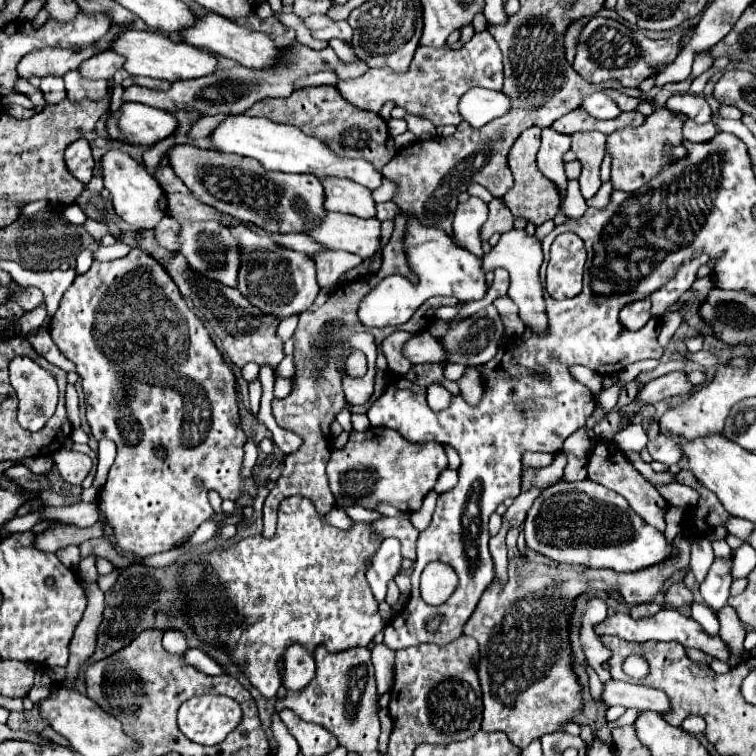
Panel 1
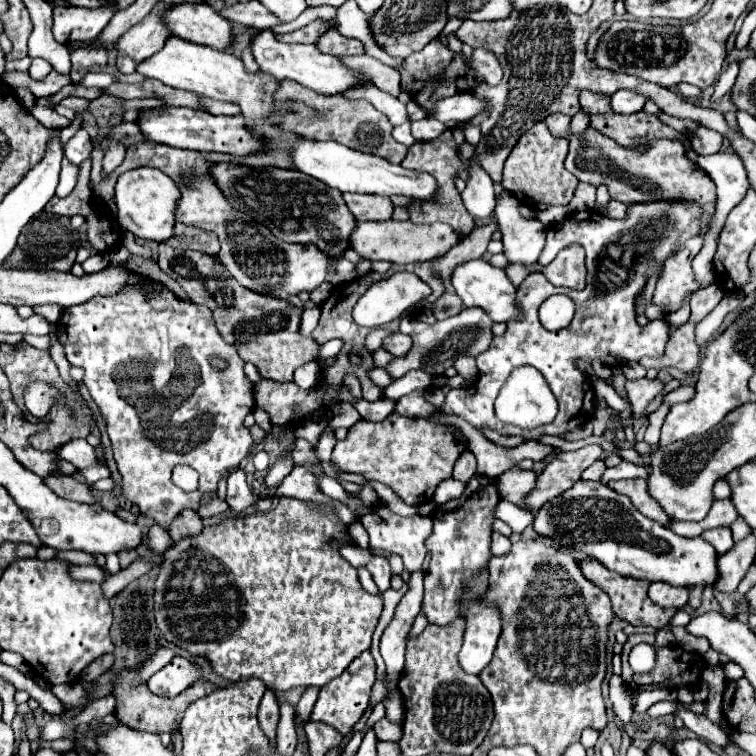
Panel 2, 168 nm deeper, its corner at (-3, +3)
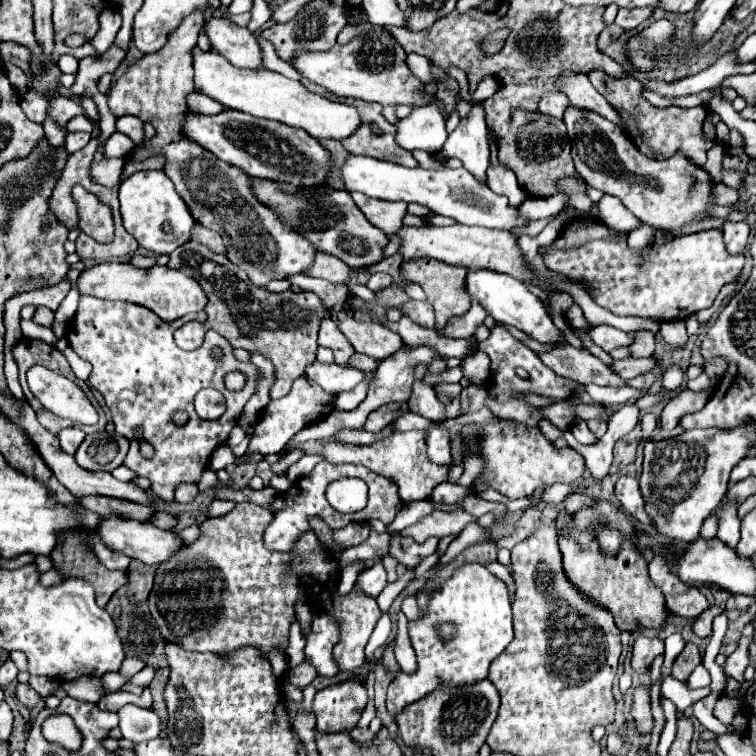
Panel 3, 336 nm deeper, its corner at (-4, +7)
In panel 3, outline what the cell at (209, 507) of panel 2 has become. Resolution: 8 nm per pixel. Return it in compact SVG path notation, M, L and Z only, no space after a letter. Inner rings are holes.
M206 468L206 470L202 472L200 480L198 480L198 488L200 488L200 492L206 492L206 490L216 488L216 486L218 486L218 478L216 478L216 474L214 474L210 468Z

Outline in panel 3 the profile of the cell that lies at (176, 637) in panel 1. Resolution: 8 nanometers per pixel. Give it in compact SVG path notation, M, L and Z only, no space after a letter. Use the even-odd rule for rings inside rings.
M124 706L118 710L118 716L122 736L130 738L132 742L144 742L160 734L160 718L154 712L136 706Z

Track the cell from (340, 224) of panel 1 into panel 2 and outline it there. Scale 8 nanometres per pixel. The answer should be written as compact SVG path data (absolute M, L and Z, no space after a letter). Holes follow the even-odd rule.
M381 220L381 222L357 222L355 232L351 232L351 248L369 260L389 260L395 264L423 262L435 256L445 254L459 242L457 232L449 224L433 224L419 226L413 222L397 222L397 220Z

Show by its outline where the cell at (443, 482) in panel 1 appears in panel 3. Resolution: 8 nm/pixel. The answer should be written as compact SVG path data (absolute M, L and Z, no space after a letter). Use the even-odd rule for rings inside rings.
M444 482L440 486L434 488L432 492L432 500L434 502L444 502L444 504L456 504L462 496L466 496L470 492L470 488L460 488L458 484L452 484L452 482Z

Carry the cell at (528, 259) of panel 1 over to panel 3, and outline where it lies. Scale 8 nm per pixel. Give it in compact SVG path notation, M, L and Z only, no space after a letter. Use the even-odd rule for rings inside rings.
M500 162L490 164L488 172L486 172L486 184L494 192L508 196L512 206L520 206L526 200L524 190L520 188L520 184L516 180L516 174L506 164L500 164Z

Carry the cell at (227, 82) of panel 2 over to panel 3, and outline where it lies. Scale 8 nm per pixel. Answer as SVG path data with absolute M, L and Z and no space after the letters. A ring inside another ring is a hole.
M194 48L194 70L196 70L196 78L194 78L196 88L202 94L210 96L212 100L220 102L224 108L240 110L256 118L268 118L288 126L304 128L314 138L344 140L360 126L360 114L354 106L332 102L320 94L314 94L306 90L300 82L288 80L278 72L242 70L230 64L218 52L202 52L200 48Z

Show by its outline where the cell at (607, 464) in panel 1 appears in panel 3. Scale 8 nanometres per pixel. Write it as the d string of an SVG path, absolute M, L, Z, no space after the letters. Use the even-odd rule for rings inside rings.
M620 476L616 482L616 498L622 502L626 512L636 518L640 524L650 524L648 514L644 512L644 500L640 494L638 480L634 476Z

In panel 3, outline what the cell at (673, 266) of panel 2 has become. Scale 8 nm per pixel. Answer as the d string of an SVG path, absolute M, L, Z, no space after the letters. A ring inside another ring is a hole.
M702 230L690 236L680 236L680 238L672 238L670 242L662 244L662 246L648 246L644 248L644 252L636 252L628 246L628 234L618 232L616 236L612 236L612 240L592 240L590 244L584 244L580 248L552 248L546 246L546 254L544 254L544 264L546 268L554 270L554 272L562 272L570 278L584 278L588 280L596 292L594 292L594 302L608 308L612 314L618 316L642 316L642 318L654 318L660 322L666 320L674 320L674 316L682 316L688 318L698 310L710 308L716 294L720 292L720 288L724 284L736 282L742 266L744 266L744 256L742 254L728 254L724 248L724 238L722 238L722 230Z

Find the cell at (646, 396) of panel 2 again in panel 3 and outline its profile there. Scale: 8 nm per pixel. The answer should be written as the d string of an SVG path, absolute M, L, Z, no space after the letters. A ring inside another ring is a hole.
M560 346L540 354L540 360L552 368L558 376L570 378L578 384L598 384L598 386L624 386L626 382L616 376L606 364L602 364L590 352L574 346Z

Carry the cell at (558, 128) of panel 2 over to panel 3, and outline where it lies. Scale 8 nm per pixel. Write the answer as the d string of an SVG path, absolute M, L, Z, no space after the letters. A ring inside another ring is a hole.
M546 92L538 102L538 110L542 114L556 116L556 118L562 118L566 106L568 106L568 98L562 92Z

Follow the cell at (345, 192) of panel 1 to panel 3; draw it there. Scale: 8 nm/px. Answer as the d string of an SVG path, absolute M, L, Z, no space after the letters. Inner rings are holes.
M352 192L354 204L362 210L362 214L380 230L384 230L388 236L396 234L404 226L406 206L404 202L388 202L388 200L376 200L370 196L364 196L360 192Z

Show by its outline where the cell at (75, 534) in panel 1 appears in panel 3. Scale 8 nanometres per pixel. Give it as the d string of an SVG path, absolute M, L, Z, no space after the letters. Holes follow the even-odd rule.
M158 512L156 518L152 520L152 524L156 524L162 530L172 530L178 524L178 518L172 514L166 514L166 512Z

